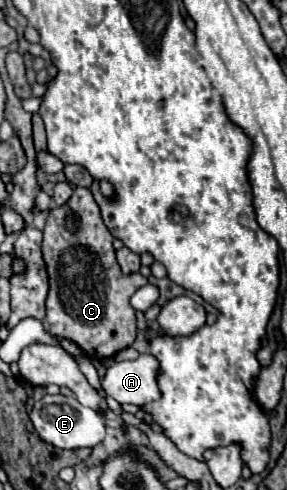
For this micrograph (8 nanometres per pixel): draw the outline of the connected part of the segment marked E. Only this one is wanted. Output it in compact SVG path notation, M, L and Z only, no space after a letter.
M46 394L42 400L38 400L34 404L30 420L32 420L34 428L38 430L40 438L56 448L66 448L66 450L92 448L104 440L104 420L92 408L82 406L72 396L68 398L62 394L56 394L56 396Z

